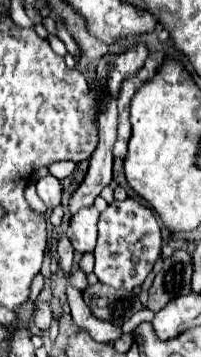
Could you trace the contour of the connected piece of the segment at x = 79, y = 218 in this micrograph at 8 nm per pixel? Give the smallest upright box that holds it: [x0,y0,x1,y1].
[67,207,99,253]

